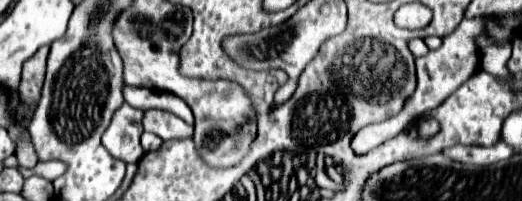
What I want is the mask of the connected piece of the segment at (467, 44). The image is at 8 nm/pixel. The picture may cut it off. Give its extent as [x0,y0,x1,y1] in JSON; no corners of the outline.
[352,17,484,155]

